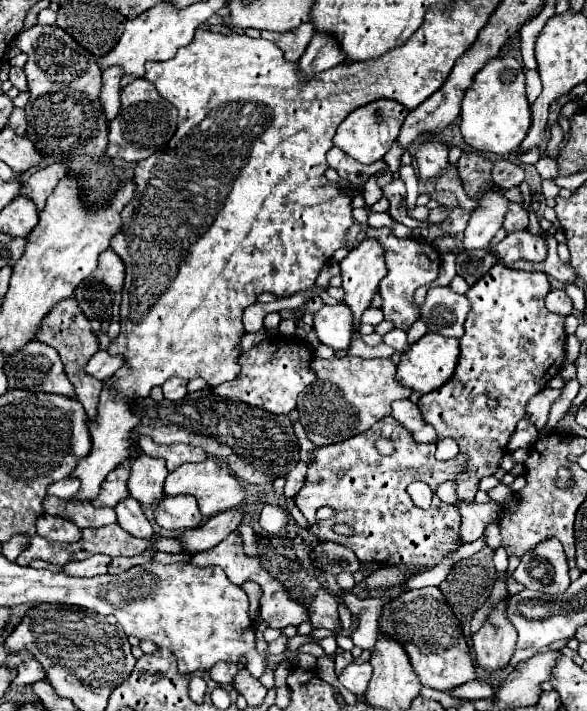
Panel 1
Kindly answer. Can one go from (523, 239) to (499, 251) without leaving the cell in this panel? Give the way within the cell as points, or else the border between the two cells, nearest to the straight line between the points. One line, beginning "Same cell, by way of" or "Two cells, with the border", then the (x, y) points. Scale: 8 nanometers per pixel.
Same cell, by way of (515, 235)

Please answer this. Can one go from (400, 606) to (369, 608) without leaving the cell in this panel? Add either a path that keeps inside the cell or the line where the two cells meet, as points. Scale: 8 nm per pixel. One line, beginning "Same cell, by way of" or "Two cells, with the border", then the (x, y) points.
Two cells, with the border (380, 634), (378, 620), (382, 608), (386, 605), (386, 602), (389, 602), (391, 599), (394, 599), (395, 597), (398, 597), (403, 591)

